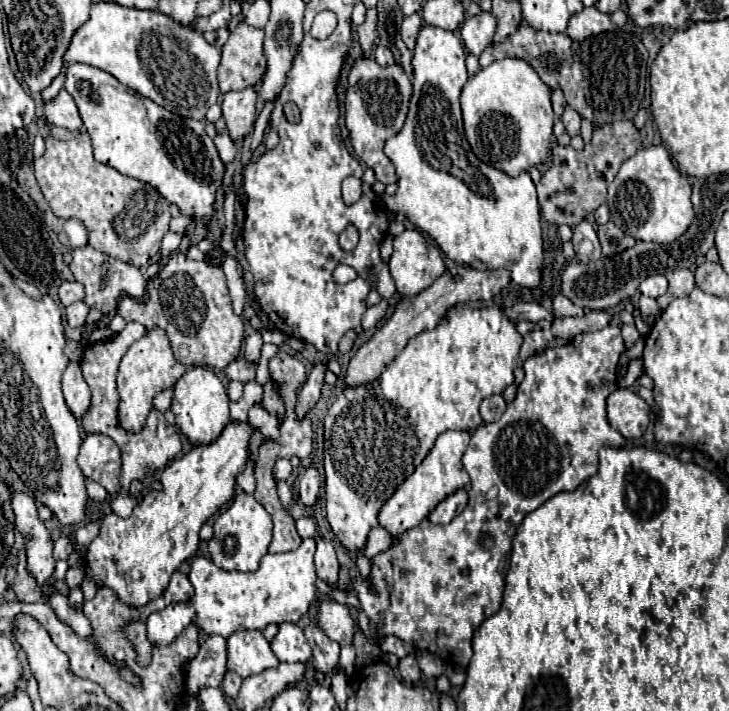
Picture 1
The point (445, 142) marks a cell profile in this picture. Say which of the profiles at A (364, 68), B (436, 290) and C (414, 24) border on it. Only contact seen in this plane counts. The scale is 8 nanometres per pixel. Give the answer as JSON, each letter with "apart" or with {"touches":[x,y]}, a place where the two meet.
{"A":{"touches":[397,134]},"B":{"touches":[486,269]},"C":{"touches":[417,37]}}

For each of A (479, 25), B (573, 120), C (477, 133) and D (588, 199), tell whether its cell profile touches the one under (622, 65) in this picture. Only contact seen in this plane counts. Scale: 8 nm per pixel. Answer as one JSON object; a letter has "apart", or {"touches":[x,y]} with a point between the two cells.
{"A":{"touches":[484,49]},"B":{"touches":[574,110]},"C":{"touches":[523,61]},"D":{"touches":[613,122]}}

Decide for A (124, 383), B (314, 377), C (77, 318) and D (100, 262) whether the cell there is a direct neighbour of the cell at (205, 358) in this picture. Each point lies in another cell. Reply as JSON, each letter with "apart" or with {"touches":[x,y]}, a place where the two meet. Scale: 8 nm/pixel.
{"A":{"touches":[170,344]},"B":"apart","C":"apart","D":{"touches":[134,298]}}

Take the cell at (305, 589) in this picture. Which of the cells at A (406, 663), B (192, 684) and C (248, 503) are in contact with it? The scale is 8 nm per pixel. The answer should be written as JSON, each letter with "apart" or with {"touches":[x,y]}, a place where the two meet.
{"A":"apart","B":{"touches":[217,635]},"C":{"touches":[236,569]}}

